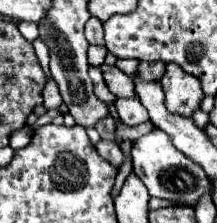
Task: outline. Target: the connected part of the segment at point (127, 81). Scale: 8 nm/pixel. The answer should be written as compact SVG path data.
M103 65L101 71L103 71L103 79L105 79L107 87L111 89L111 93L115 93L117 97L133 97L135 95L135 87L133 87L131 77L123 75L117 67Z

